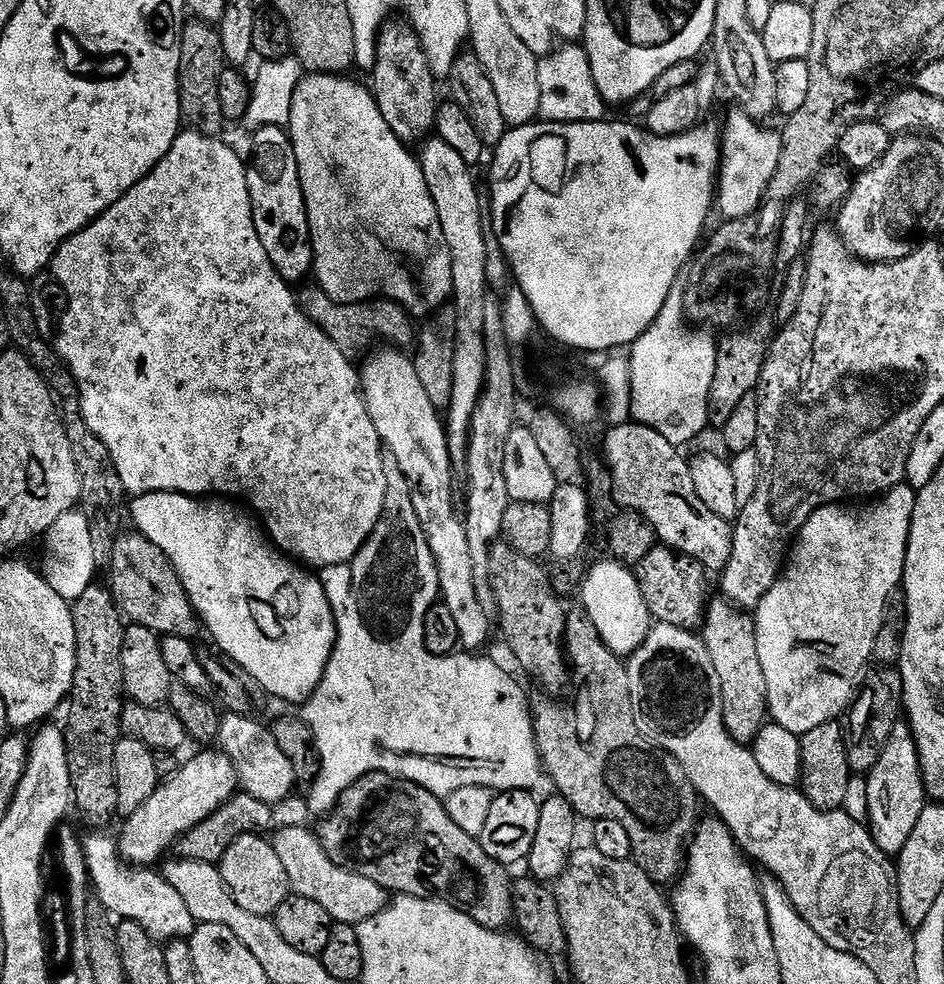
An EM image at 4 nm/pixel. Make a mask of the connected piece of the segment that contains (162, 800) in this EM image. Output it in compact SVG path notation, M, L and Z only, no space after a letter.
M223 751L204 752L201 756L196 756L193 760L188 760L172 777L165 779L160 787L156 789L145 804L137 812L131 813L124 824L124 844L128 847L128 852L136 860L141 860L141 865L152 866L156 859L171 846L172 843L179 841L187 836L190 829L198 826L210 814L214 814L224 803L232 799L238 792L238 775L236 765L232 763L231 756Z

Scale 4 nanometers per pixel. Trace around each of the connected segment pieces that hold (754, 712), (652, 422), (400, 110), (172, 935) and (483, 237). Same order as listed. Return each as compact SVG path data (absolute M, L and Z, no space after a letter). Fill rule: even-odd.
M713 599L707 605L702 621L702 639L714 657L714 666L718 666L718 678L722 678L724 719L728 721L728 730L736 740L752 742L769 719L768 672L760 657L756 624L748 617L751 615L727 599L719 599Z
M674 290L668 295L668 301L665 302L662 310L658 314L656 322L649 326L649 328L638 337L634 345L636 351L636 358L634 357L635 367L640 367L640 388L638 384L638 391L634 396L634 416L641 424L648 424L651 428L656 428L664 437L671 440L677 446L684 446L684 443L695 441L696 435L703 432L705 428L709 427L710 420L708 420L708 412L710 413L710 405L712 403L712 387L714 386L714 378L716 377L716 353L718 351L717 341L712 341L712 336L708 332L695 332L692 328L687 328L684 325L684 296L680 290Z
M408 22L392 23L387 23L379 33L374 65L376 81L370 84L370 88L380 103L386 122L394 129L396 135L409 141L423 141L433 135L442 107L442 99L440 100L439 94L436 93L438 76L415 27Z
M96 836L87 841L86 851L91 875L100 883L99 903L105 909L121 912L121 917L137 920L153 937L162 942L171 942L177 938L191 937L198 923L193 916L190 906L182 898L182 894L169 884L163 875L156 870L140 870L144 872L131 872L120 865L116 857L116 844L108 836ZM113 908L113 910L112 910Z
M439 138L429 139L424 146L424 156L422 155L424 176L428 180L428 187L432 189L432 196L436 199L440 222L444 226L444 238L452 250L452 274L455 287L464 288L466 295L480 300L484 296L484 284L486 285L488 280L487 248L490 243L490 237L484 233L480 188L472 177L473 169L466 162L466 158L462 158L462 154L454 150L454 146Z

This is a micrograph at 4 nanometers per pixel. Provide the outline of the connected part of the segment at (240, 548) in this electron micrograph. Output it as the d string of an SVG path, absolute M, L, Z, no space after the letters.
M147 492L144 496L137 496L131 501L130 516L132 512L132 520L137 524L133 525L144 537L157 544L172 559L172 564L184 582L184 588L192 597L195 611L199 615L200 612L204 615L204 620L208 623L213 638L220 643L221 650L226 654L225 657L229 661L243 666L257 681L259 687L263 691L268 691L270 695L281 696L284 700L304 700L307 696L311 697L315 693L316 687L324 677L324 672L328 669L332 651L336 647L338 617L334 611L333 601L330 599L327 589L324 588L323 579L319 575L311 576L308 573L311 571L307 567L301 566L295 559L289 558L283 551L277 550L271 539L258 527L257 521L255 519L252 521L236 504L239 503L228 498L197 498L183 492Z

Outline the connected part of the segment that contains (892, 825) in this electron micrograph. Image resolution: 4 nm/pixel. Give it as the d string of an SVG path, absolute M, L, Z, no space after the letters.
M915 755L883 756L877 759L876 766L870 773L871 783L880 787L880 797L875 797L870 808L870 820L872 824L876 823L874 832L881 850L898 854L912 837L914 826L918 826L918 818L922 818L926 807L926 785L919 759Z

